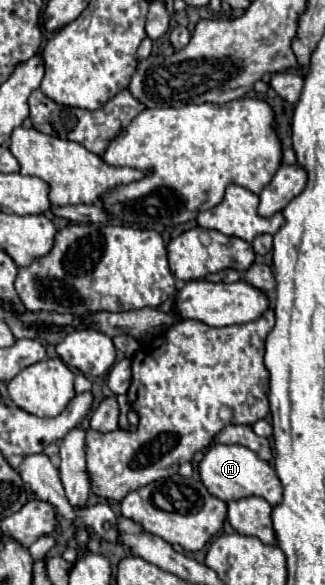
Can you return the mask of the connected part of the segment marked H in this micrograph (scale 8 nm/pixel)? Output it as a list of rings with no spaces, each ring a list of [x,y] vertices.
[[[214,444],[208,448],[204,460],[200,462],[200,478],[210,494],[224,502],[240,500],[246,496],[260,496],[268,504],[276,506],[282,502],[282,486],[276,476],[276,470],[260,460],[256,452],[244,448],[244,446],[226,446],[226,444]]]

